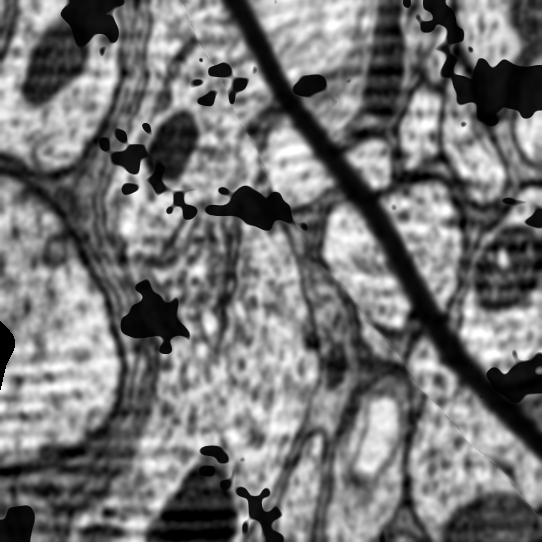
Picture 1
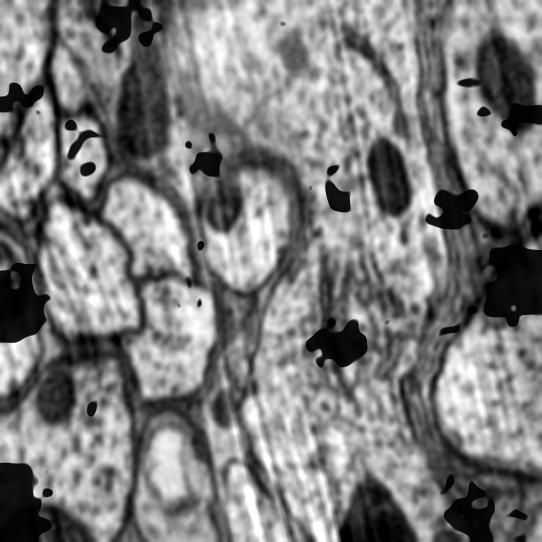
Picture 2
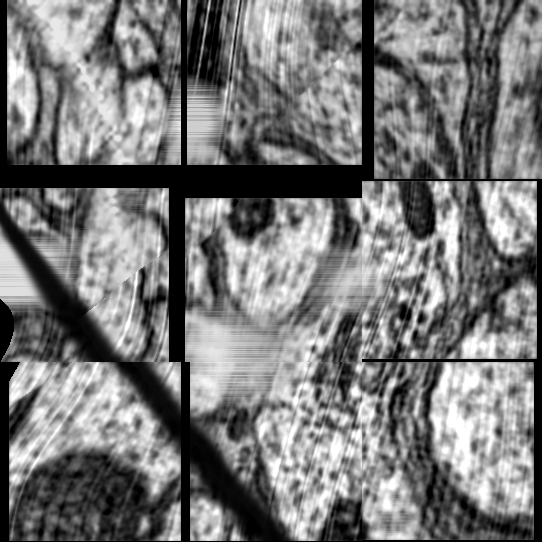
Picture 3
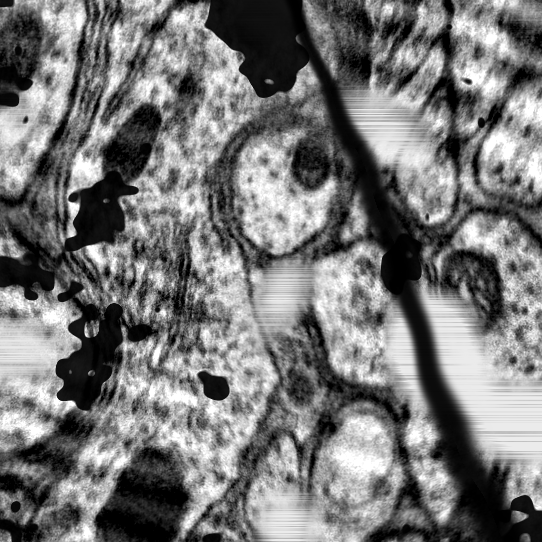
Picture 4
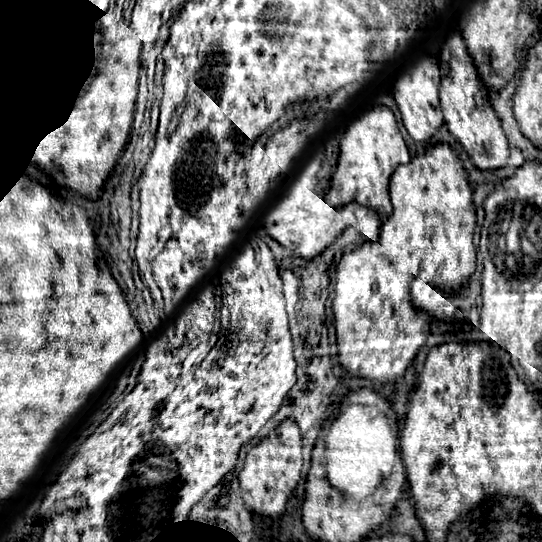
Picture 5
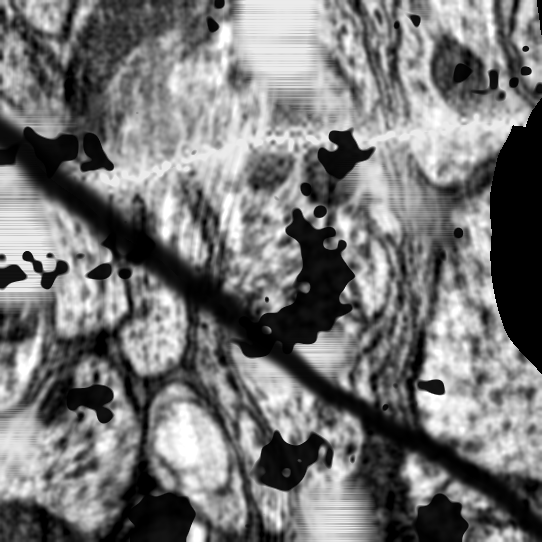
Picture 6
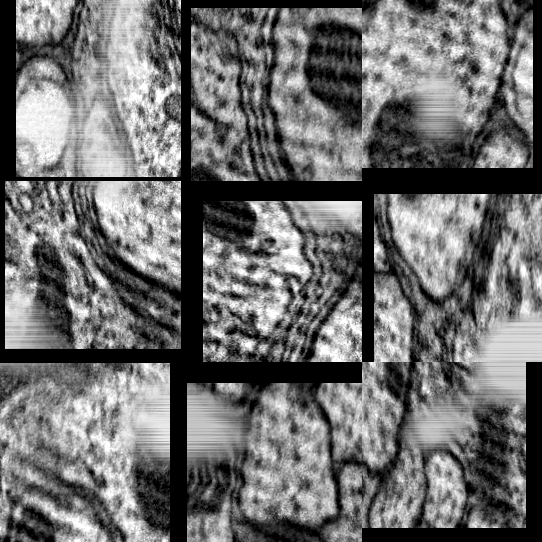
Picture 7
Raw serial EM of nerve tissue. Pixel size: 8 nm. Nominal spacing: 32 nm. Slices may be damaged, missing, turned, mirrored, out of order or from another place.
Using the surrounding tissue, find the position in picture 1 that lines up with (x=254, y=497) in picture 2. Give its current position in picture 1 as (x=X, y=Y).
(x=300, y=472)

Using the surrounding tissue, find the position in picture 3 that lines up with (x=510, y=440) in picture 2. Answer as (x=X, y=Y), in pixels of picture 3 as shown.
(x=515, y=487)

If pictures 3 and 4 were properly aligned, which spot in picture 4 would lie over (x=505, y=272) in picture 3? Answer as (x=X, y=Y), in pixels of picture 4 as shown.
(x=15, y=218)

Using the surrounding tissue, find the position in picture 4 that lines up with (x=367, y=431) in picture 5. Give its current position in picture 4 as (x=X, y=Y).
(x=365, y=439)

